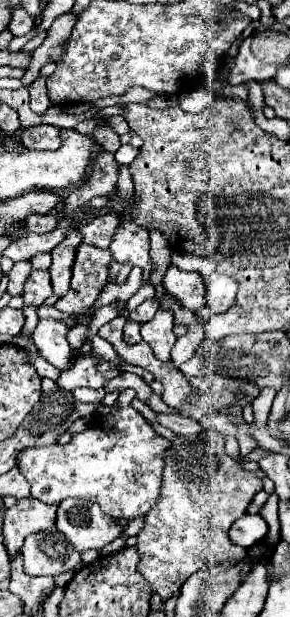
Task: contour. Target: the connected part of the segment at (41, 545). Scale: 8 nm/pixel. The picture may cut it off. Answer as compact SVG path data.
M41 530L41 534L29 534L23 548L23 568L29 576L57 576L69 570L75 570L81 562L81 554L65 542L65 536L53 530Z

